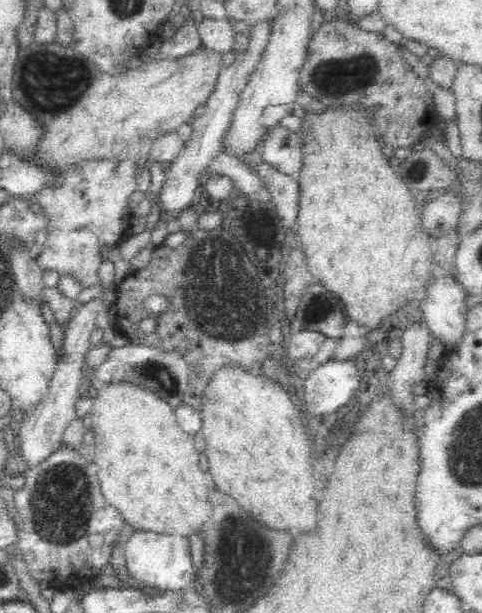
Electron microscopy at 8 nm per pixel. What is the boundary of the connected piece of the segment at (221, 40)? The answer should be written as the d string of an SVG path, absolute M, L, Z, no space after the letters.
M203 18L198 24L198 35L202 46L233 55L233 28L223 18Z

